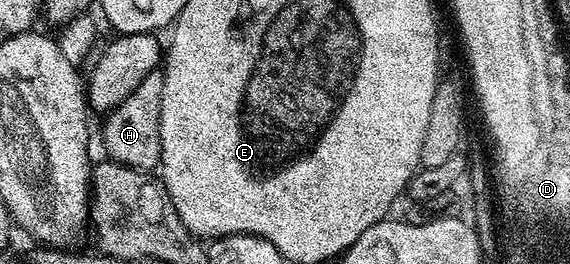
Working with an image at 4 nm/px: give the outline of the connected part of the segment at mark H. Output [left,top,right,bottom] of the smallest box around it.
[104,71,164,171]

